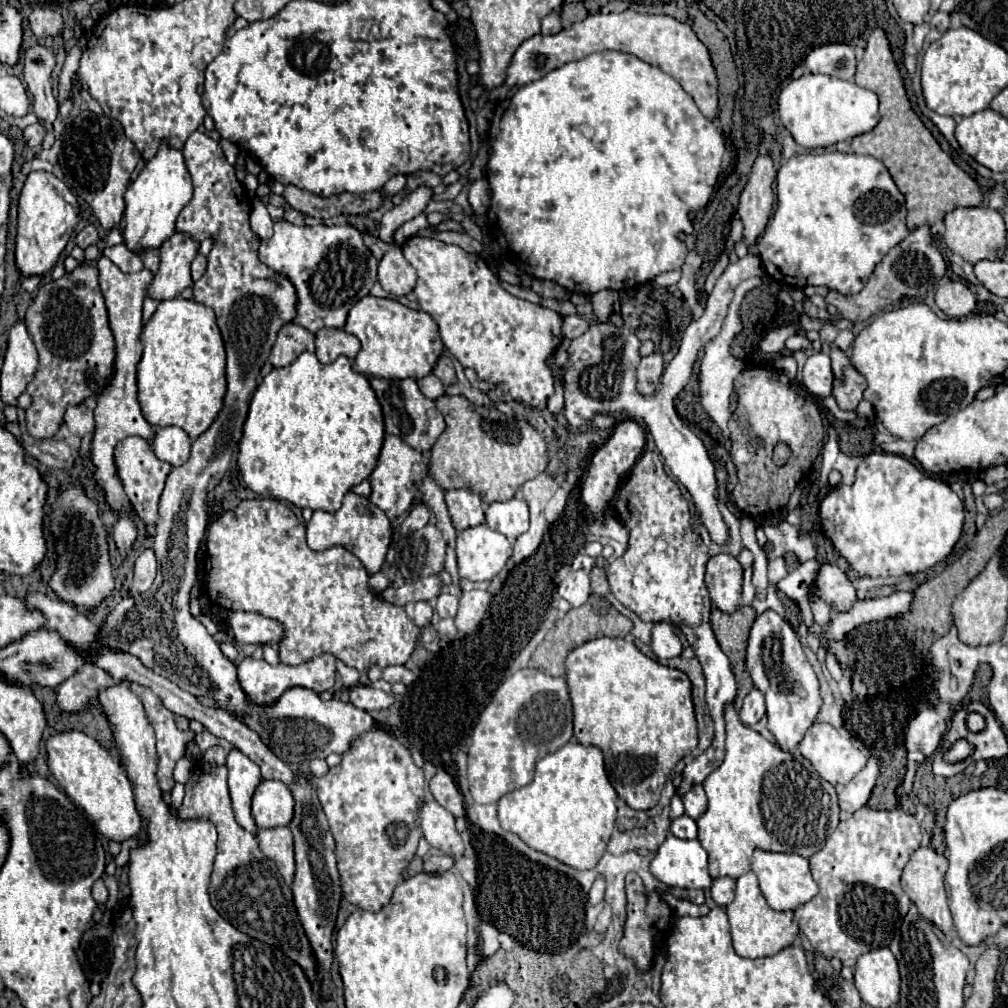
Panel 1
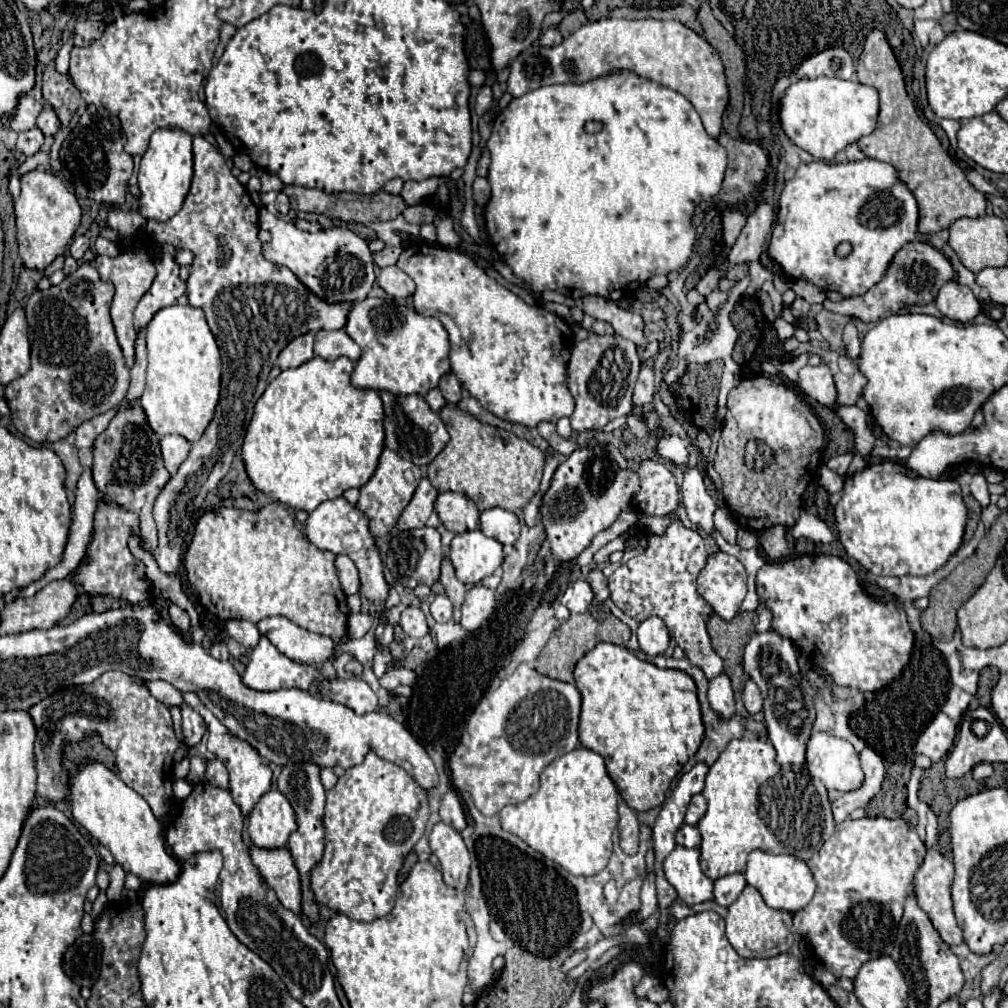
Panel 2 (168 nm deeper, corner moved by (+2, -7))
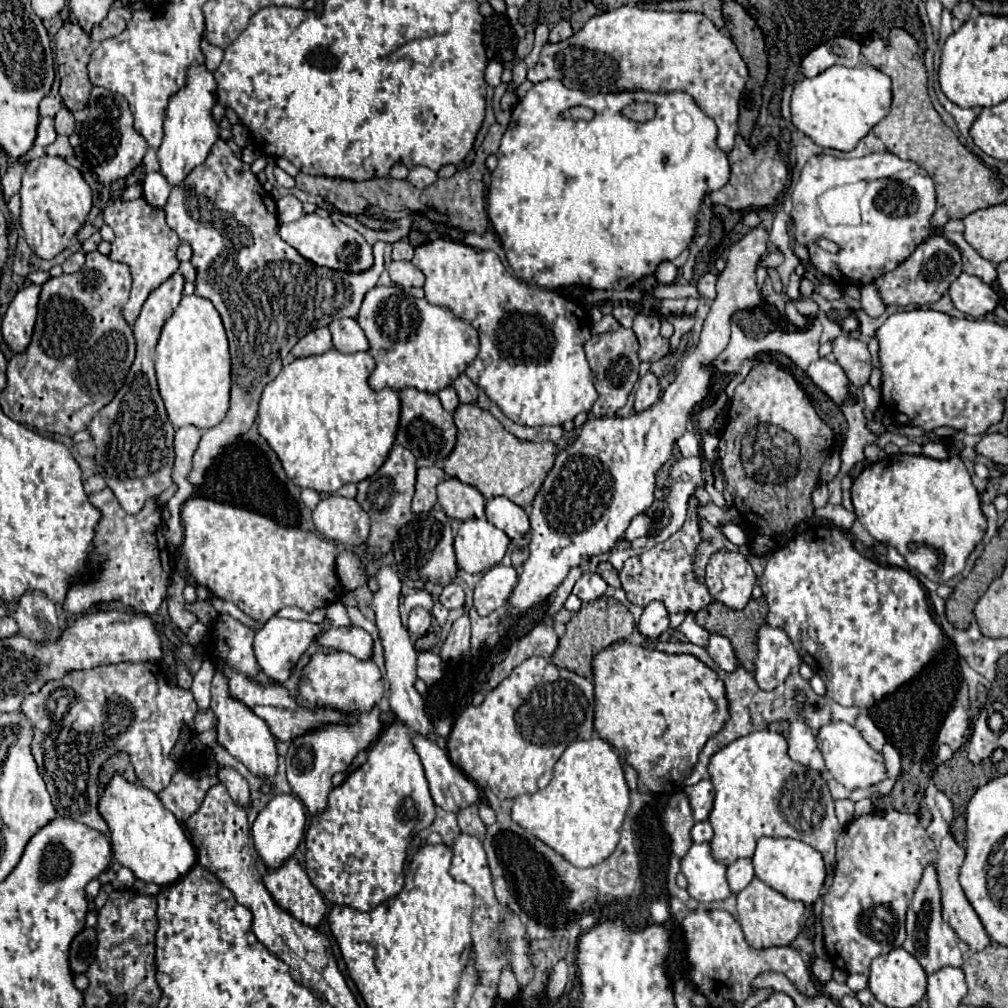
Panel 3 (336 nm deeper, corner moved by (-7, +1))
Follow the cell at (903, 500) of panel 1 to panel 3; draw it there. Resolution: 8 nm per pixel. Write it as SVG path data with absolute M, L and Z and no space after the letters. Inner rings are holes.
M903 453L885 457L865 467L853 481L851 499L857 519L875 541L897 549L901 555L907 555L913 547L935 549L941 569L935 577L937 583L945 583L963 571L965 559L987 529L979 493L959 457L949 457L945 461Z

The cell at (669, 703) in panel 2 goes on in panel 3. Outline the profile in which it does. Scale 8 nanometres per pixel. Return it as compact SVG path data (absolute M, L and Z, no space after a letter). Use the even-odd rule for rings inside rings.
M625 641L623 643L615 643L615 645L599 651L593 657L593 675L595 675L595 731L597 731L597 735L601 739L609 741L617 749L619 757L627 765L631 765L637 771L637 775L639 775L639 793L671 793L671 789L673 789L673 793L681 791L683 789L683 781L691 775L691 769L697 763L697 755L705 747L709 735L713 737L717 731L721 731L721 727L729 719L723 681L705 663L701 663L693 655L669 655L669 653L661 653L661 651L655 651L655 649L645 649L641 645L625 643Z

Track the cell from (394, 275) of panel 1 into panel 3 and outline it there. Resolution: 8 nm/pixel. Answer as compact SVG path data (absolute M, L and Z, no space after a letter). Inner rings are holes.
M393 261L389 267L389 277L395 285L401 285L405 289L409 287L423 287L423 273L411 263L411 261Z

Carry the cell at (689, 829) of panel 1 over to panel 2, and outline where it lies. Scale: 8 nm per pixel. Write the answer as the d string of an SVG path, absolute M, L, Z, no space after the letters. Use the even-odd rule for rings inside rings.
M682 825L678 829L678 833L676 833L676 843L682 845L682 847L688 847L688 849L698 847L700 845L700 833L698 833L698 829L694 825Z

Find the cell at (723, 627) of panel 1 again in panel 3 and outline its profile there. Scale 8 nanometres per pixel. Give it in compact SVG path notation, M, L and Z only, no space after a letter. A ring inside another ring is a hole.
M751 599L747 603L745 609L741 611L731 611L727 605L723 603L717 603L713 601L711 605L707 605L705 609L701 609L697 615L695 615L695 621L705 627L711 635L723 635L731 641L731 647L735 651L735 657L739 661L739 665L743 669L747 669L749 673L755 671L755 655L757 655L757 631L759 627L765 623L765 617L767 617L767 603L765 599Z

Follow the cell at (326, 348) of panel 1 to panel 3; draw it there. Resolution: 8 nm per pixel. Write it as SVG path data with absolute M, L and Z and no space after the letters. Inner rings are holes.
M335 319L329 325L329 331L333 335L333 347L341 353L357 353L369 349L369 341L355 319Z

